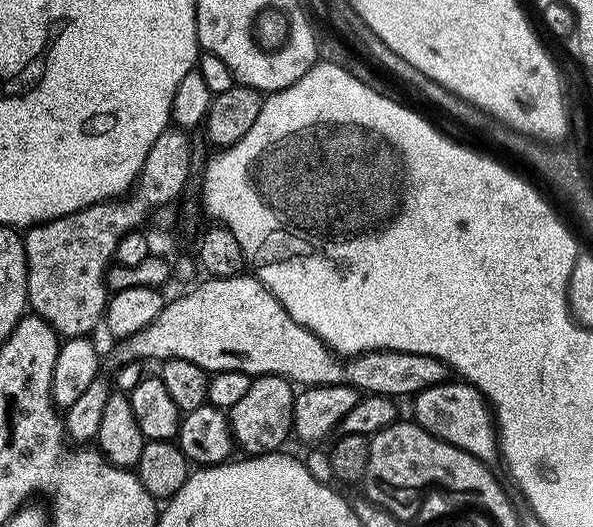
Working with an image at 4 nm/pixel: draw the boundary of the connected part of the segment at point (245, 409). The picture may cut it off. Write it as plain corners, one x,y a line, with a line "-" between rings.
277,374
257,375
247,394
230,407
228,415
233,441
250,456
275,453
292,434
293,404
296,390
293,383

